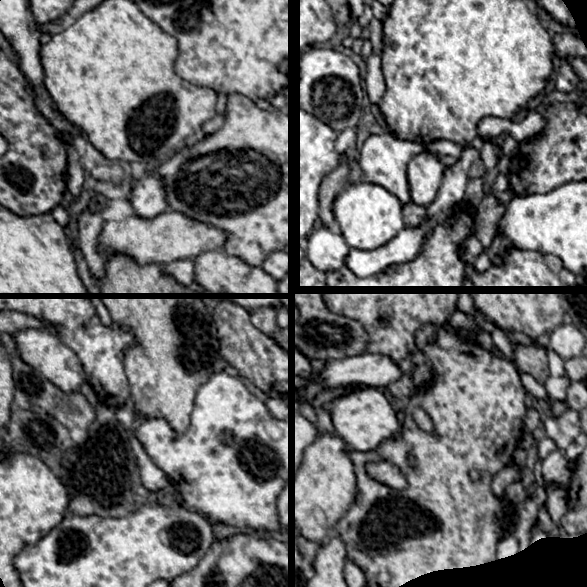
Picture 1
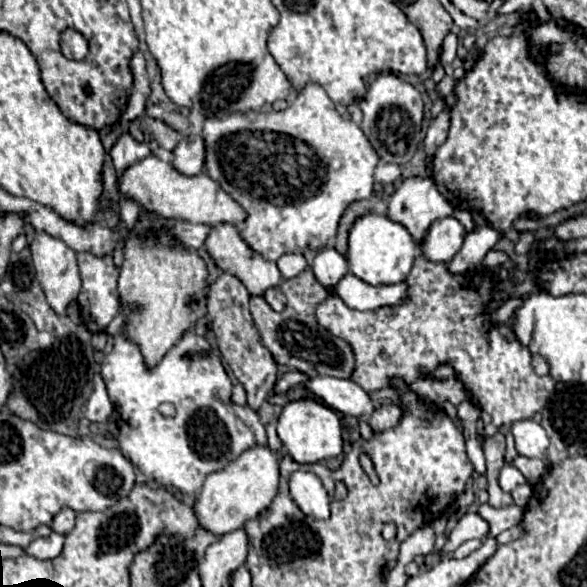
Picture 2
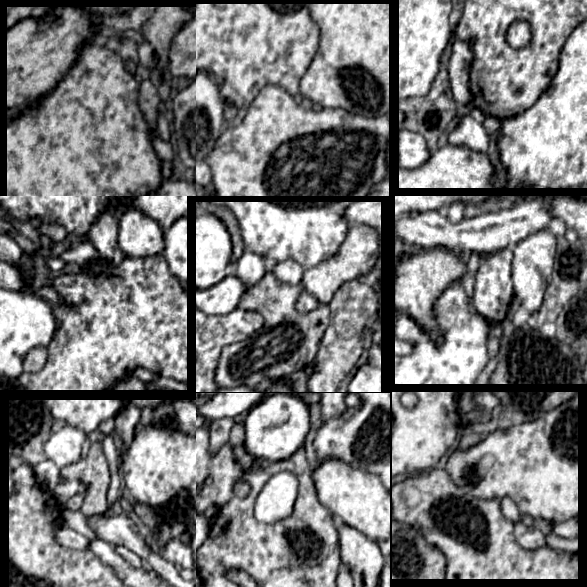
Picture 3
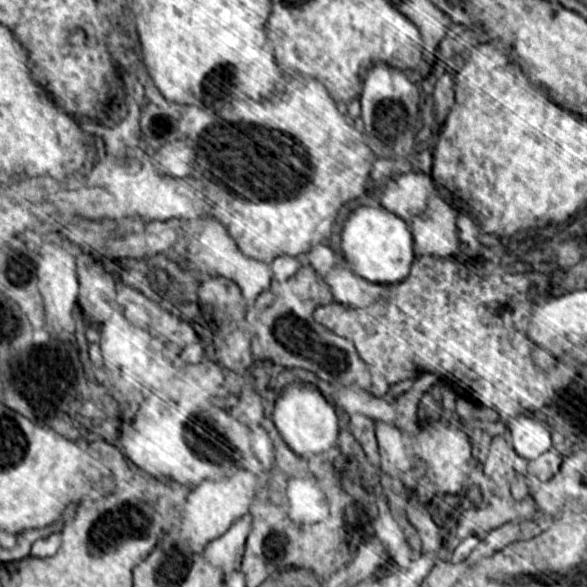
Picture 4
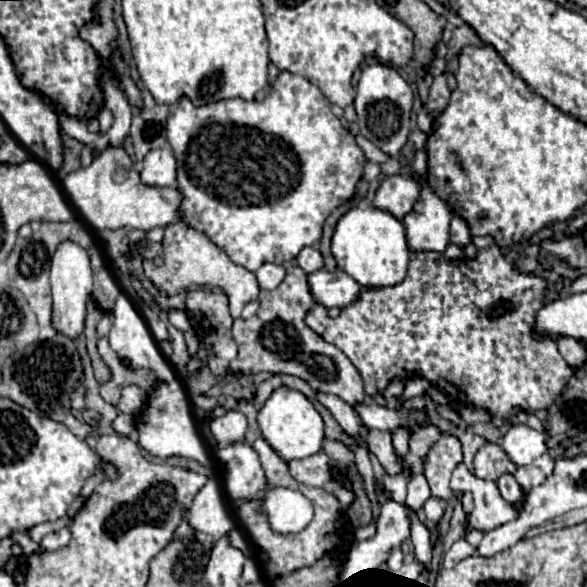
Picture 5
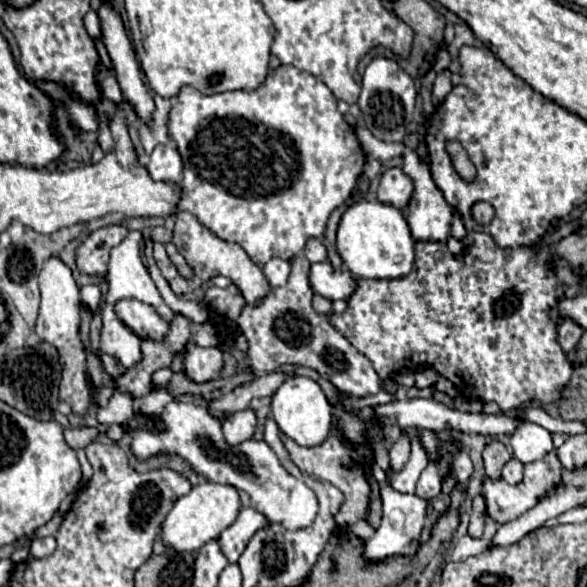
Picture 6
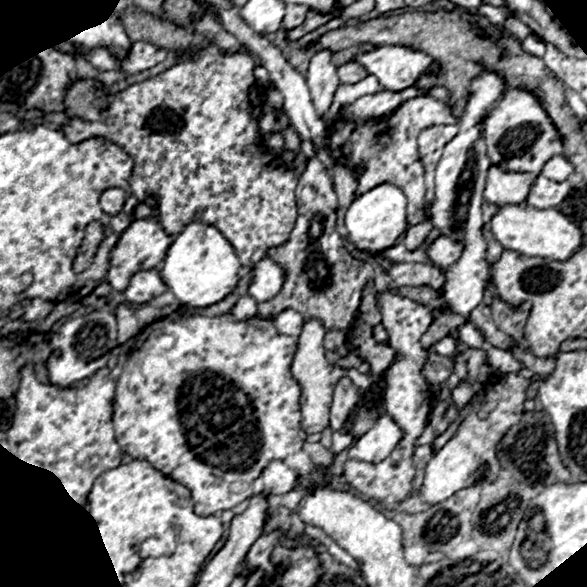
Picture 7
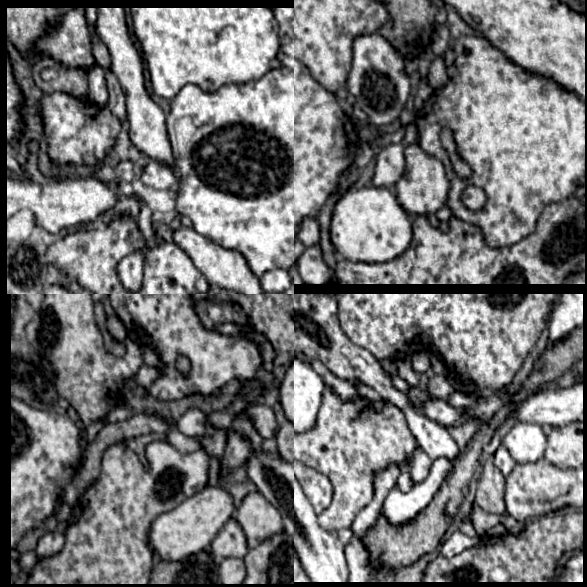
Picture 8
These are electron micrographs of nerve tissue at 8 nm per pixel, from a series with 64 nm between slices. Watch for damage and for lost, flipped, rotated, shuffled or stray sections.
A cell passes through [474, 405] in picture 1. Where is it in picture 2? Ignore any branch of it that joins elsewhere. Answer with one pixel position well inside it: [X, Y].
[335, 571]

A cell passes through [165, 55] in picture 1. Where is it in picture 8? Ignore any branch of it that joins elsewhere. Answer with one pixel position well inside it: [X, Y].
[207, 27]

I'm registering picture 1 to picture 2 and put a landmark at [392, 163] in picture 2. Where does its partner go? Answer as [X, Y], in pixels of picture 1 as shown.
[343, 128]

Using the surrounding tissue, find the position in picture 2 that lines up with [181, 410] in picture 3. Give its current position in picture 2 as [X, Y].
[414, 402]

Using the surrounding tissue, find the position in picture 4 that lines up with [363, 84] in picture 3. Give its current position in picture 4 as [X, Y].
[220, 81]

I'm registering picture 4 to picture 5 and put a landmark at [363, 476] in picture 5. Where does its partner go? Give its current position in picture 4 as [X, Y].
[371, 471]

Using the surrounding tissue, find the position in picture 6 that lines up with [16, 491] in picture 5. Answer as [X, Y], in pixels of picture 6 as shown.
[6, 497]

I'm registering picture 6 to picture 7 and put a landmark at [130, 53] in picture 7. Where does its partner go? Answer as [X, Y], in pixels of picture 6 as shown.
[583, 316]

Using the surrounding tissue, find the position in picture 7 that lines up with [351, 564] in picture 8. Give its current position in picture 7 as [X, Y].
[470, 72]

